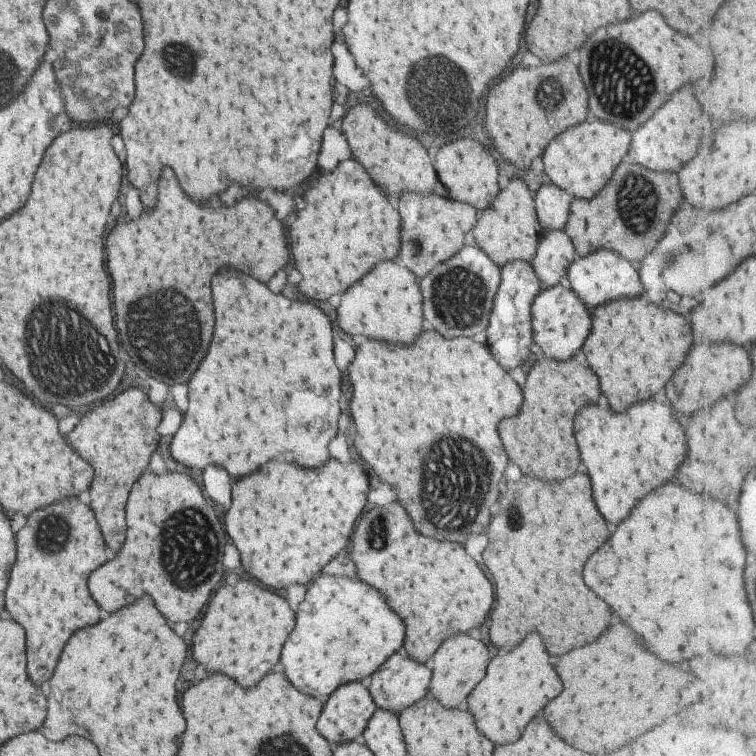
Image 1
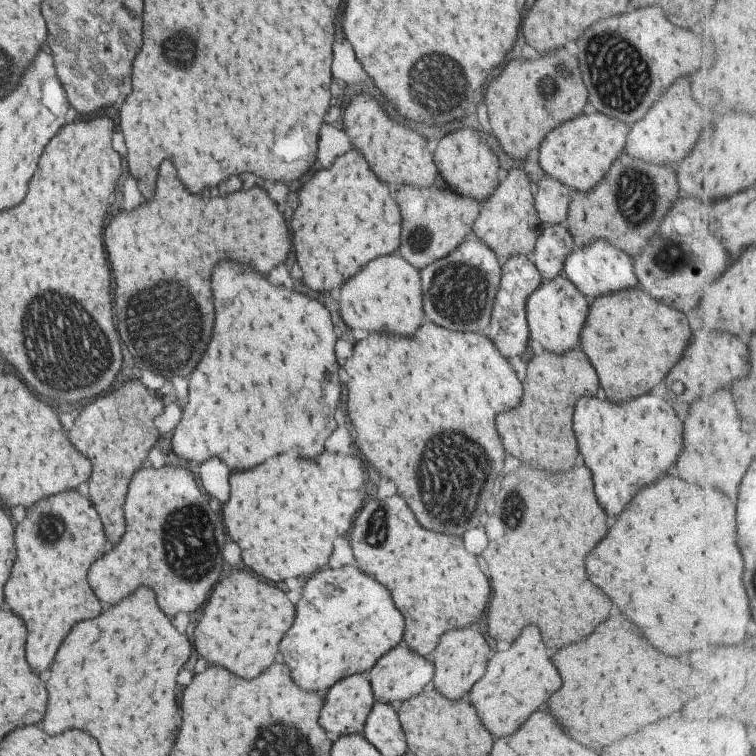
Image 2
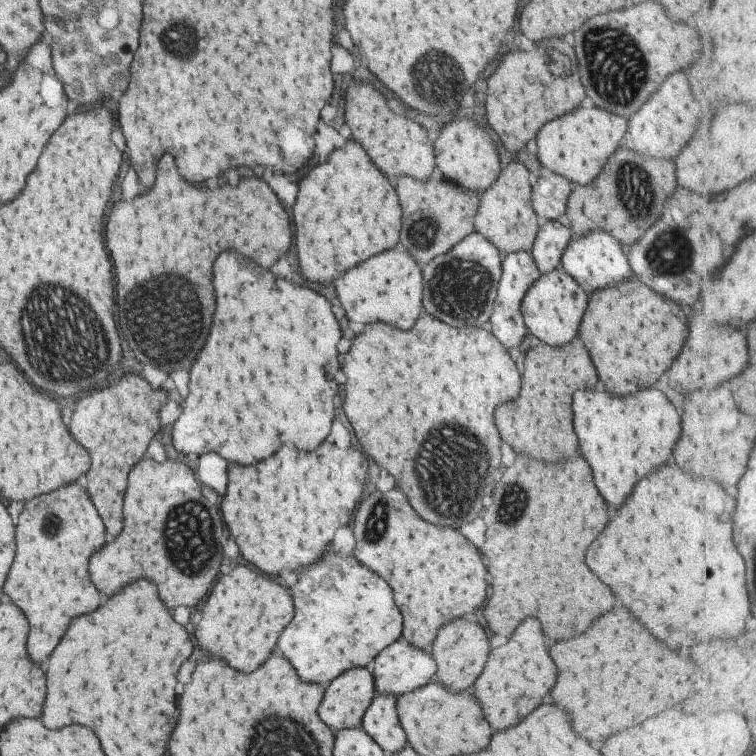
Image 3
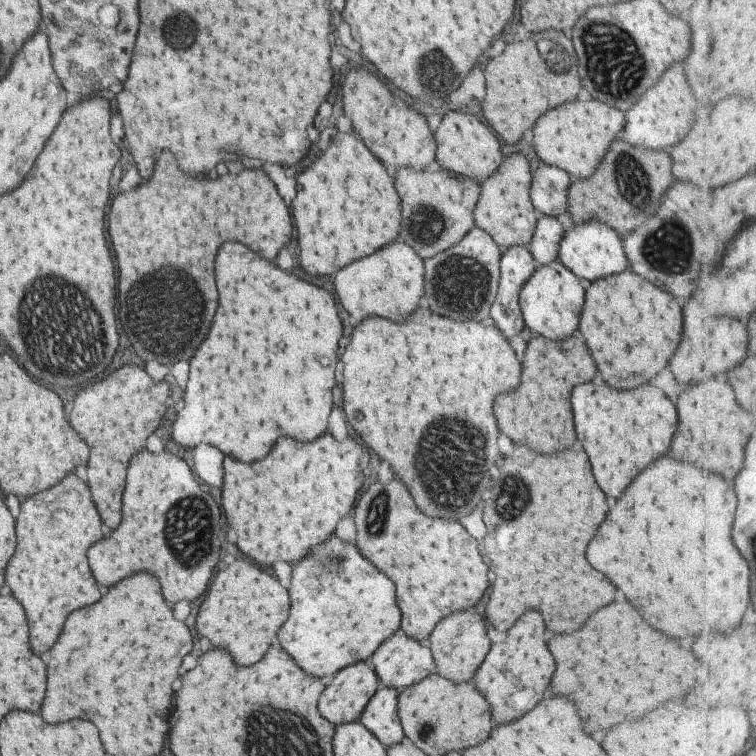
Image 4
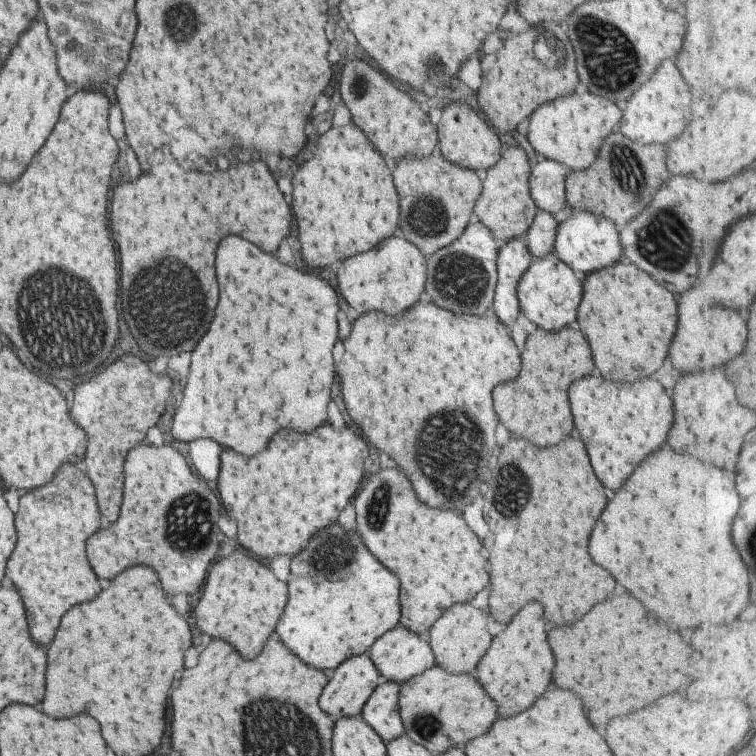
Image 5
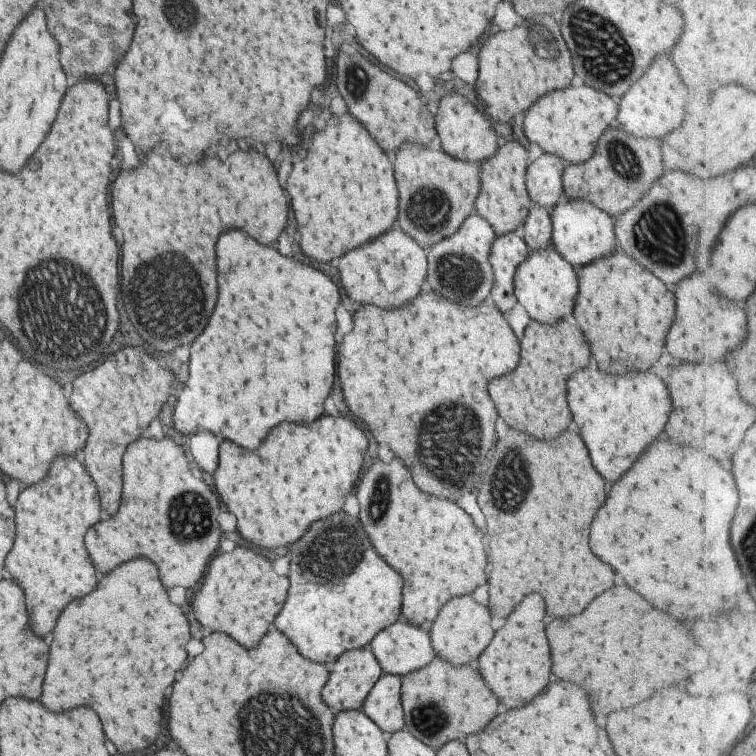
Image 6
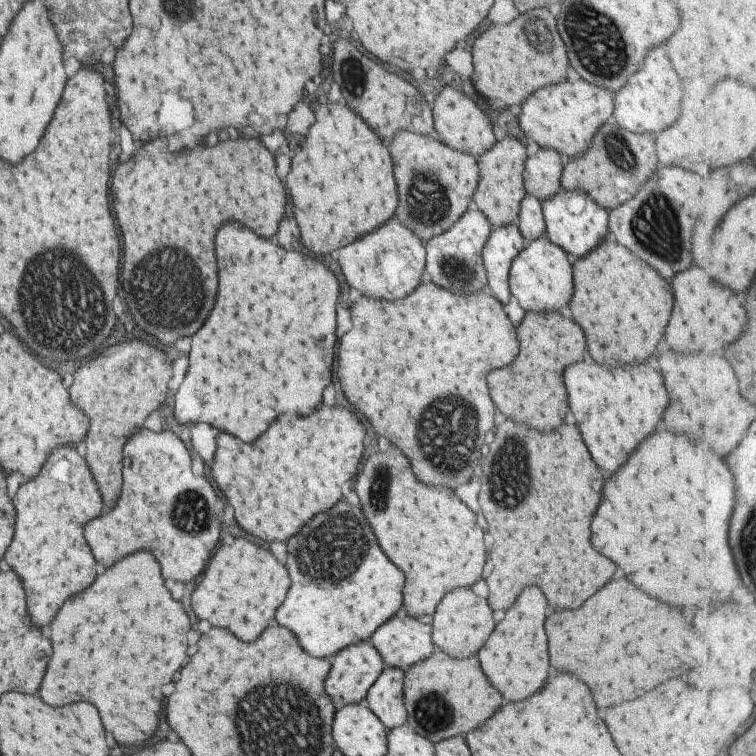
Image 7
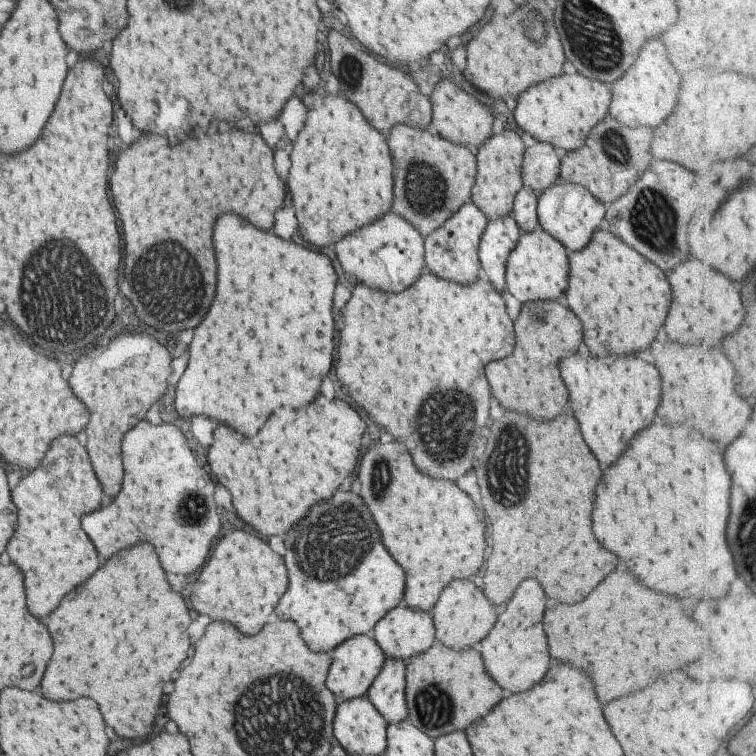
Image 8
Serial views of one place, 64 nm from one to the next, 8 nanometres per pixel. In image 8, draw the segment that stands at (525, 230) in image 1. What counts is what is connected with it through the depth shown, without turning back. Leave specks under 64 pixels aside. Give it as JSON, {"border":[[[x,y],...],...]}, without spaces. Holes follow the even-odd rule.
{"border":[[[510,130],[493,132],[483,145],[474,150],[476,173],[470,201],[489,221],[510,216],[514,196],[522,187],[520,172],[524,150],[520,136]]]}

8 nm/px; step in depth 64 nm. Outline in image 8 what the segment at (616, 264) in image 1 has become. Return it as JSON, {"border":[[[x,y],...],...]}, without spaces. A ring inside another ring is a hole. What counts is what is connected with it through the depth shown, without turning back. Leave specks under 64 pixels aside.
{"border":[[[559,178],[537,194],[538,226],[563,245],[570,254],[584,249],[596,229],[603,226],[605,206],[595,200],[581,185],[562,183]]]}

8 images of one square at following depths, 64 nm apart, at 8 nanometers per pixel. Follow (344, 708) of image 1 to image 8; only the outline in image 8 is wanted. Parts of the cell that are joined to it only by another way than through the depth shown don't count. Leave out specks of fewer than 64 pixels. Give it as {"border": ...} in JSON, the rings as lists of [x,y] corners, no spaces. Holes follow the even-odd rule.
{"border":[[[370,634],[358,635],[348,640],[349,642],[343,642],[341,646],[337,646],[337,650],[329,651],[333,654],[327,654],[329,660],[331,660],[331,666],[329,666],[329,672],[327,672],[325,686],[333,694],[337,706],[347,700],[365,696],[385,660],[384,653],[377,647]]]}

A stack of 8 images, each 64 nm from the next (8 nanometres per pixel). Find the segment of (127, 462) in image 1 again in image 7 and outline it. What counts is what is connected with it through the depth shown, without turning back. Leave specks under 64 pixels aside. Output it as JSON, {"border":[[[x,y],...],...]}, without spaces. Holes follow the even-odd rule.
{"border":[[[139,340],[109,346],[73,374],[69,400],[89,418],[85,462],[107,506],[117,502],[121,488],[121,448],[129,436],[143,428],[145,418],[163,402],[169,378],[171,366],[165,364],[163,354]]]}

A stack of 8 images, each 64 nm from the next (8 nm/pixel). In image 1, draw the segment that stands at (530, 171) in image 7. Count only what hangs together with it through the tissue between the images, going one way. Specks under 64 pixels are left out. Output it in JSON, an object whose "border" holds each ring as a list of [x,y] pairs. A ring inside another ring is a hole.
{"border":[[[553,184],[540,186],[533,192],[534,213],[545,232],[563,230],[573,199],[573,195]]]}

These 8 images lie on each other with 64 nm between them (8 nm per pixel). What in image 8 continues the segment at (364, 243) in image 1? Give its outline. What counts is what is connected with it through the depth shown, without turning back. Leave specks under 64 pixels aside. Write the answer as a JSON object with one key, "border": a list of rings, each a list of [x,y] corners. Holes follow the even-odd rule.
{"border":[[[305,96],[305,128],[293,142],[287,190],[301,238],[321,250],[345,234],[375,222],[391,208],[391,158],[387,144],[347,100]]]}

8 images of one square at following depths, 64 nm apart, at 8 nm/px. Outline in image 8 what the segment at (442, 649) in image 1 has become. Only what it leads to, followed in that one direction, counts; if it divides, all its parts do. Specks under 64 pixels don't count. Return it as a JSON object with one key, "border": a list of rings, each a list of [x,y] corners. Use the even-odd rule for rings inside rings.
{"border":[[[455,580],[445,590],[441,590],[439,600],[435,602],[433,610],[433,626],[435,626],[435,640],[445,644],[453,650],[465,650],[473,644],[477,644],[485,634],[491,630],[495,622],[495,608],[489,604],[489,600],[473,586],[473,582],[467,580]]]}

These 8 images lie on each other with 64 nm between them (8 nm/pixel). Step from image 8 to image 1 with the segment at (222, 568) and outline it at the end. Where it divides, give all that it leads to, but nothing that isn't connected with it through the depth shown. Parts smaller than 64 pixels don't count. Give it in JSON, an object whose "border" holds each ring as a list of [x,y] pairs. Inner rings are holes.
{"border":[[[239,580],[235,586],[219,588],[209,600],[205,616],[201,618],[201,624],[191,640],[191,656],[207,670],[207,674],[223,674],[237,682],[237,686],[251,688],[271,670],[271,666],[277,664],[289,630],[293,630],[293,612],[289,610],[287,602],[273,592],[259,588],[253,580]]]}

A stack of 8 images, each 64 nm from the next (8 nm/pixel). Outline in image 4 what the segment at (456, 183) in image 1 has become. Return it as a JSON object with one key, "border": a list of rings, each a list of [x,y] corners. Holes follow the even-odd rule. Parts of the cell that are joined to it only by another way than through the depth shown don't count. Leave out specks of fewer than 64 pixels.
{"border":[[[442,112],[442,119],[432,137],[435,143],[434,158],[439,166],[452,175],[471,178],[479,186],[497,170],[504,159],[493,133],[470,112]]]}

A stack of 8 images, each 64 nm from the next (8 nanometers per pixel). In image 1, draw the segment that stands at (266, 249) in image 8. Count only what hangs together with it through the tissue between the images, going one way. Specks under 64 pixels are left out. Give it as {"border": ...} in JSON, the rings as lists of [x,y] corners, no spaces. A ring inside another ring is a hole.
{"border":[[[215,274],[211,280],[211,296],[215,308],[213,338],[205,358],[187,384],[189,406],[170,442],[172,458],[197,470],[203,462],[217,464],[219,468],[227,468],[231,478],[239,478],[235,474],[253,470],[253,456],[241,454],[237,446],[307,446],[307,468],[321,466],[327,460],[327,444],[335,436],[341,412],[339,370],[331,354],[333,336],[327,316],[313,304],[289,302],[279,294],[271,294],[249,276],[235,280],[229,274]],[[207,446],[223,446],[223,454],[207,454]]]}

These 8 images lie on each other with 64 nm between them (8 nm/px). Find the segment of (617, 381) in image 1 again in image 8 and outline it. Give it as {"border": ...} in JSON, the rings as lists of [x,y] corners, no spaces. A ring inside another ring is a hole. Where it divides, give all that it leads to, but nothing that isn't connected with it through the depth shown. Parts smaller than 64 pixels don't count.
{"border":[[[604,226],[594,231],[584,249],[568,255],[568,285],[564,295],[568,309],[580,322],[585,346],[597,356],[629,356],[647,350],[671,302],[671,292],[661,270],[624,242],[615,240]]]}

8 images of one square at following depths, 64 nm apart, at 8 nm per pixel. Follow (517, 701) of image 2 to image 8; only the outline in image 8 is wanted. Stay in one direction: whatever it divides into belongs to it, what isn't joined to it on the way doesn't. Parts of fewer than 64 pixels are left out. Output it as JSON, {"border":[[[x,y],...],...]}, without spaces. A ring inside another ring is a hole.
{"border":[[[525,580],[513,592],[503,614],[497,616],[493,630],[479,642],[479,654],[485,672],[505,692],[519,694],[535,686],[549,668],[549,656],[545,646],[545,634],[541,628],[541,616],[545,612],[545,596],[535,580]]]}

